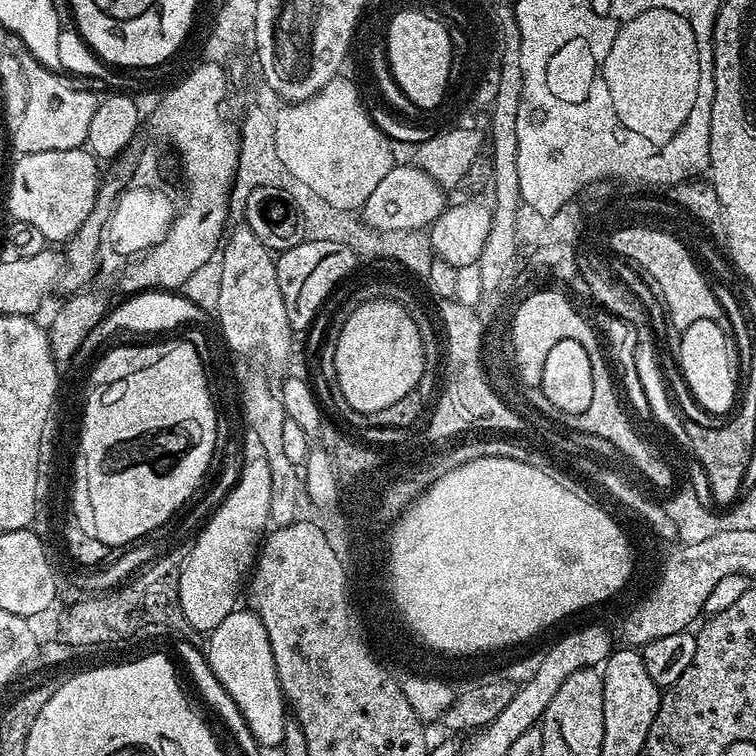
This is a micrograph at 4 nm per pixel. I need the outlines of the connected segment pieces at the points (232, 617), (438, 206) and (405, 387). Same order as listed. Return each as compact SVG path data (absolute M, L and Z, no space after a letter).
M237 610L222 618L216 629L207 633L206 644L207 640L206 655L210 670L214 670L214 678L222 682L226 694L234 698L234 706L238 706L238 710L242 712L250 734L261 749L279 749L283 742L286 701L277 680L270 640L266 638L266 628L252 611Z
M397 163L374 186L374 194L366 198L362 209L362 215L366 223L372 227L373 233L384 231L416 231L427 229L439 216L441 216L446 207L444 201L444 192L441 185L430 174L426 174L415 163L408 164Z
M368 298L354 310L338 334L334 366L337 367L338 386L358 414L371 414L391 406L400 398L416 391L416 383L423 372L423 339L414 318L397 300Z

